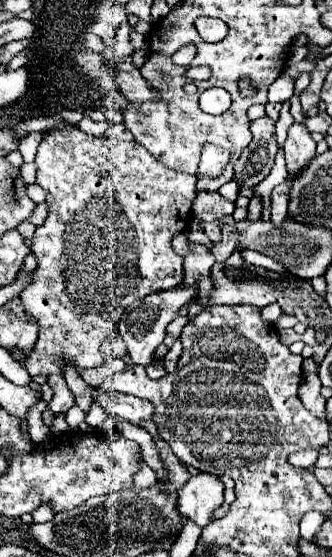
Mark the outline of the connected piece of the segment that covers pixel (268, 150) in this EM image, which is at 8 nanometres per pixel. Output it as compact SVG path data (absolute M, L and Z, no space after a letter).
M263 116L259 120L253 120L251 132L253 132L251 146L243 150L243 154L233 166L233 182L237 182L239 188L241 186L255 188L261 180L265 180L269 176L277 152L275 124L271 118Z

